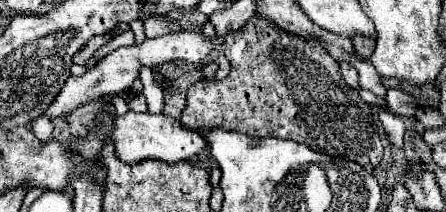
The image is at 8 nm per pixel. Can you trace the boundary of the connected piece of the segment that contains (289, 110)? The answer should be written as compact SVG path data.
M254 17L248 19L248 25L236 31L236 35L228 35L224 39L224 55L232 63L230 75L220 81L214 79L210 85L208 79L202 79L188 89L188 103L182 113L184 125L202 131L222 127L226 131L238 131L258 139L292 139L330 157L346 157L362 167L376 167L380 163L384 153L380 141L380 121L372 107L360 99L358 91L344 83L338 61L332 59L320 41L290 35L276 27L270 19Z

